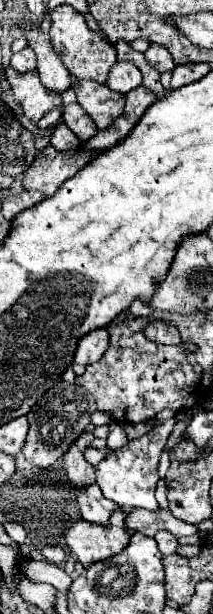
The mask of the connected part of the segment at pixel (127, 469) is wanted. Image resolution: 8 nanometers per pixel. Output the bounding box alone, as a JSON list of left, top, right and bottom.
[96,418,174,510]

